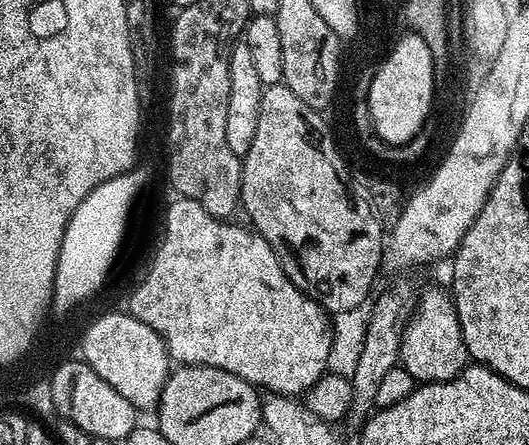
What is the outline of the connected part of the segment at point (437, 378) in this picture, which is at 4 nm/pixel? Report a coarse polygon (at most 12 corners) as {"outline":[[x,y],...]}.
{"outline":[[421,291],[399,367],[420,384],[469,360],[451,295]]}

